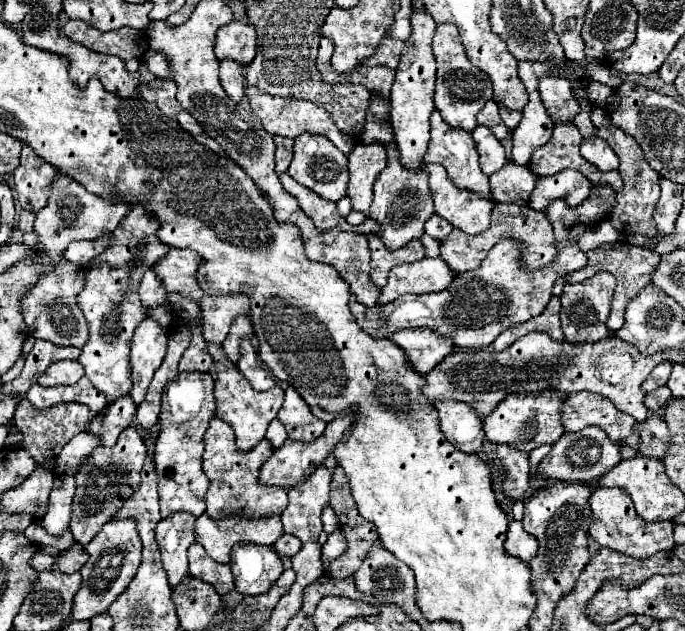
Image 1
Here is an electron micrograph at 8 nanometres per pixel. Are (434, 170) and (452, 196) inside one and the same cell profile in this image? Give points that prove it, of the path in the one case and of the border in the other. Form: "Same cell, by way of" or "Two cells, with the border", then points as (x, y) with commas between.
Same cell, by way of (443, 183)

